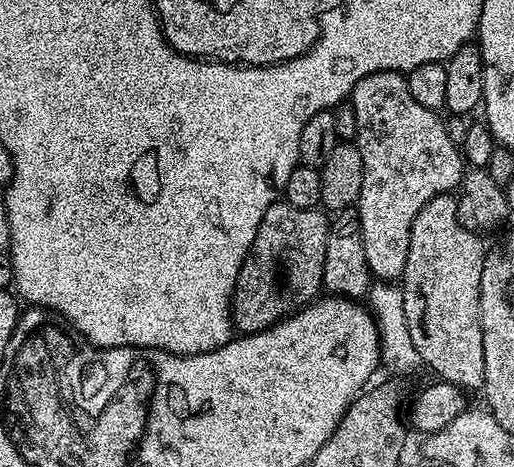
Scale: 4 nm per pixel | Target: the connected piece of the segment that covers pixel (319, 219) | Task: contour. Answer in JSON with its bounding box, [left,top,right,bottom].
[231,201,330,337]

